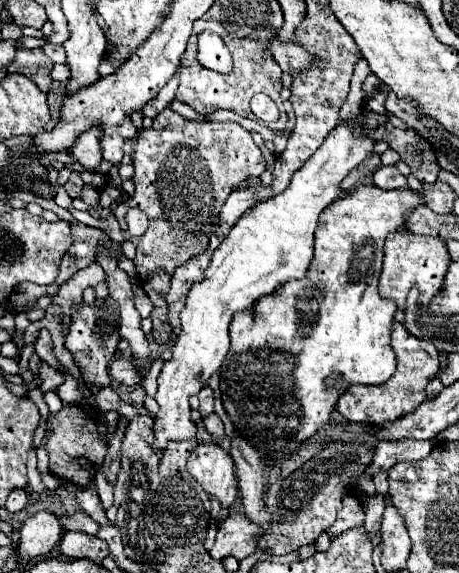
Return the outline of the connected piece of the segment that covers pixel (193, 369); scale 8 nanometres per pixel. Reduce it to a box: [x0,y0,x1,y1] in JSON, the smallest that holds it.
[153,112,385,454]

